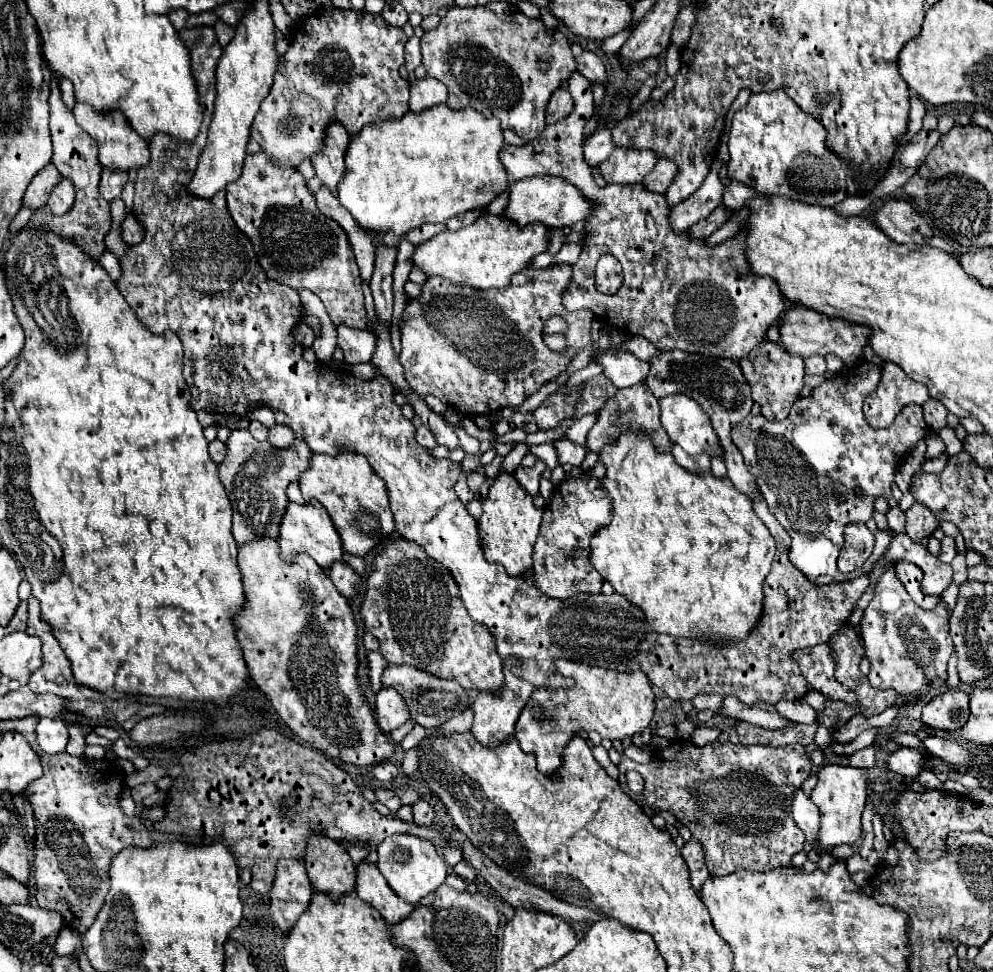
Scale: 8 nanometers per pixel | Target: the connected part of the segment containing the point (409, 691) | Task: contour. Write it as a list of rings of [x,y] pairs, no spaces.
[[[388,665],[382,673],[382,687],[384,689],[396,689],[404,697],[404,701],[410,709],[410,717],[426,729],[440,727],[450,717],[464,711],[466,703],[470,705],[470,695],[466,699],[466,689],[462,689],[458,683],[446,681],[446,679],[442,681],[440,677],[434,677],[432,673],[414,669],[410,665]]]

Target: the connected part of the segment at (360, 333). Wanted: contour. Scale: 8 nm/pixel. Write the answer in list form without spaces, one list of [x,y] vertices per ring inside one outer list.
[[[338,325],[338,347],[344,351],[348,365],[368,363],[374,355],[374,333],[370,329],[350,329]]]

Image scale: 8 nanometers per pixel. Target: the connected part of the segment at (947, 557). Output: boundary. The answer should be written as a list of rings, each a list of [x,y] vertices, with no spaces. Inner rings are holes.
[[[944,537],[942,539],[942,553],[940,553],[940,561],[942,563],[950,563],[954,557],[956,557],[956,541],[954,541],[954,537]]]

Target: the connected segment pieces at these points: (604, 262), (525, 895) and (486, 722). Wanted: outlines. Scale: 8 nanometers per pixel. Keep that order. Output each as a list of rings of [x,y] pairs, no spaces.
[[[602,255],[596,265],[596,289],[600,293],[612,295],[622,285],[622,267],[618,265],[616,257]]]
[[[454,831],[454,833],[450,835],[450,841],[458,841],[458,845],[462,845],[464,861],[470,863],[470,865],[476,869],[476,873],[482,875],[482,877],[492,885],[492,889],[494,889],[502,899],[506,899],[512,907],[532,907],[532,909],[538,909],[538,911],[546,911],[546,913],[552,913],[552,915],[560,915],[560,917],[564,917],[564,919],[568,919],[568,921],[574,921],[574,923],[578,923],[578,921],[588,921],[588,925],[596,923],[598,919],[604,919],[602,913],[594,913],[594,911],[590,911],[590,909],[584,909],[584,907],[576,907],[576,905],[558,901],[558,899],[554,899],[550,893],[546,893],[544,889],[540,889],[538,885],[532,885],[532,883],[526,883],[526,881],[514,877],[512,873],[508,873],[506,869],[502,869],[500,865],[496,865],[490,857],[486,857],[486,853],[482,853],[464,833]]]
[[[506,665],[502,689],[498,689],[498,693],[478,693],[472,703],[472,709],[474,709],[472,733],[474,733],[474,737],[482,745],[498,745],[500,741],[504,741],[510,733],[514,733],[516,719],[518,719],[520,711],[524,709],[524,705],[528,703],[532,691],[534,691],[534,685],[530,685],[528,681],[522,681],[518,675],[512,673],[510,665]]]

